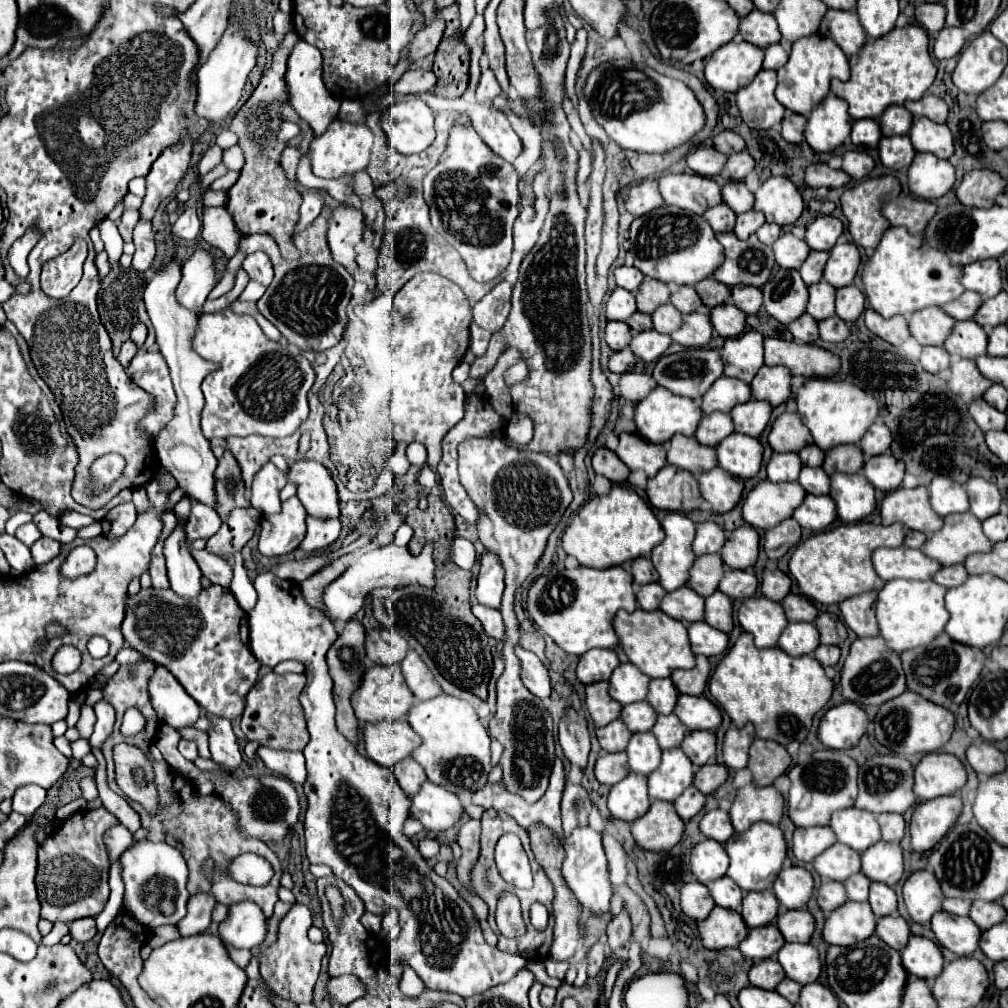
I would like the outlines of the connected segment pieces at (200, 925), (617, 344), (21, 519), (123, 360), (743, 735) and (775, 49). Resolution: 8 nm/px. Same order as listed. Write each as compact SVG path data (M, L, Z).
M208 892L194 894L188 904L188 914L178 924L178 930L182 936L194 936L200 932L206 932L212 924L212 912L214 912L216 900Z
M608 322L604 328L604 340L614 352L626 348L630 338L632 338L632 334L630 334L630 328L626 326L626 322Z
M16 512L16 514L10 516L10 520L6 522L6 532L8 532L8 534L14 534L18 526L22 526L22 524L26 524L26 522L30 522L30 520L32 520L32 514L28 514L28 512Z
M126 340L124 344L122 344L122 350L120 350L120 354L118 354L118 362L126 368L128 364L130 364L130 360L134 358L134 354L136 354L136 344L132 342L132 340Z
M728 728L726 736L724 736L724 744L722 744L722 758L724 764L732 770L740 770L746 766L748 762L748 748L750 742L754 740L754 732L750 734L746 728Z
M770 44L764 50L764 68L766 70L778 70L788 62L788 54L780 44Z

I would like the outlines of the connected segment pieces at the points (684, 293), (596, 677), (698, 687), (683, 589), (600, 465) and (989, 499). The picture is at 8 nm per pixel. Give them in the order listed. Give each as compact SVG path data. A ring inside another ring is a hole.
M680 286L674 294L670 294L670 302L682 312L690 314L702 306L702 300L698 298L694 286Z
M594 648L588 650L586 654L580 656L576 676L582 684L592 684L592 682L602 682L608 680L612 670L618 666L618 656L614 650L604 650L604 648Z
M696 656L696 666L690 670L674 670L672 682L680 694L700 696L706 688L706 680L710 676L710 662L706 656Z
M680 586L674 592L666 592L660 602L660 610L666 612L670 618L678 618L680 622L698 622L702 620L702 602L704 598L698 596L688 586Z
M596 448L594 456L592 456L592 468L596 474L602 474L610 482L616 482L616 484L626 482L628 474L630 474L628 466L608 448Z
M970 478L964 488L970 498L970 514L974 514L978 520L986 520L988 516L994 516L998 512L1002 496L992 482L986 482L982 478Z

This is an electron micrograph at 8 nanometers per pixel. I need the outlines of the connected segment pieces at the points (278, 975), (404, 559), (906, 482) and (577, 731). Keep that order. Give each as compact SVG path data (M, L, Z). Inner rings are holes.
M296 904L284 916L278 928L278 942L270 946L260 958L260 974L270 984L270 990L280 996L288 998L296 1004L312 1002L312 990L318 980L322 958L326 954L326 944L314 944L308 940L308 928L312 926L312 914L308 906Z
M396 544L382 546L374 552L368 552L360 558L360 566L350 566L342 576L338 576L326 590L324 590L324 616L332 622L346 622L350 620L364 604L364 598L378 586L398 588L410 584L424 584L434 586L434 562L432 562L432 546L424 546L420 556L412 556L408 548L400 548Z
M906 471L902 486L884 496L880 504L880 518L884 526L898 522L926 536L934 534L942 526L942 518L934 516L934 510L930 510L928 486L922 486L918 482L918 476Z
M568 710L564 714L558 728L558 740L570 764L584 770L590 754L590 734L586 728L586 720L578 712Z

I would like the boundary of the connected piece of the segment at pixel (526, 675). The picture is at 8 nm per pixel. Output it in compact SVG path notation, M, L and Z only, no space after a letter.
M522 646L514 648L520 666L522 666L522 682L524 686L538 698L548 698L550 696L550 676L544 664L538 660L536 654L524 650Z

